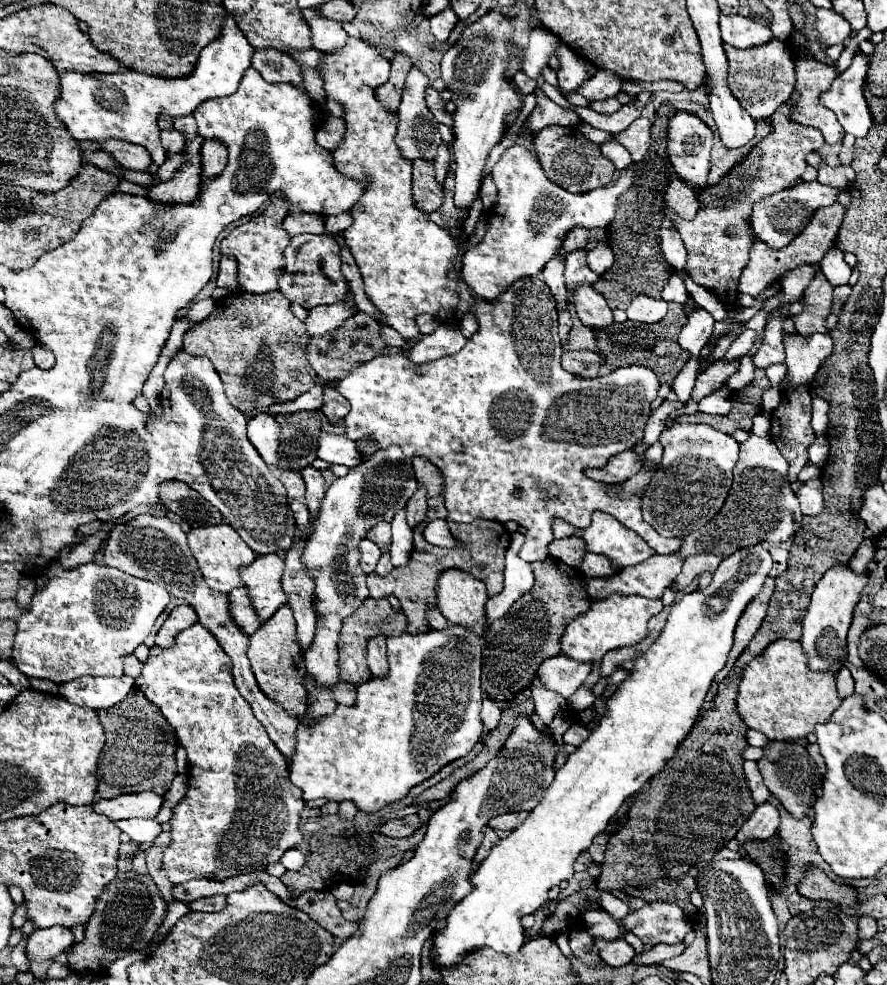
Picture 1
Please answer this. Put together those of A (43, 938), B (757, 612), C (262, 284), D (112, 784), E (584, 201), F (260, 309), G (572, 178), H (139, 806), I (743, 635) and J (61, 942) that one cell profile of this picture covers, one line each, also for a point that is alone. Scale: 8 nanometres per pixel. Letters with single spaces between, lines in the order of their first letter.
A J
B I
C
D
E
F
G
H

